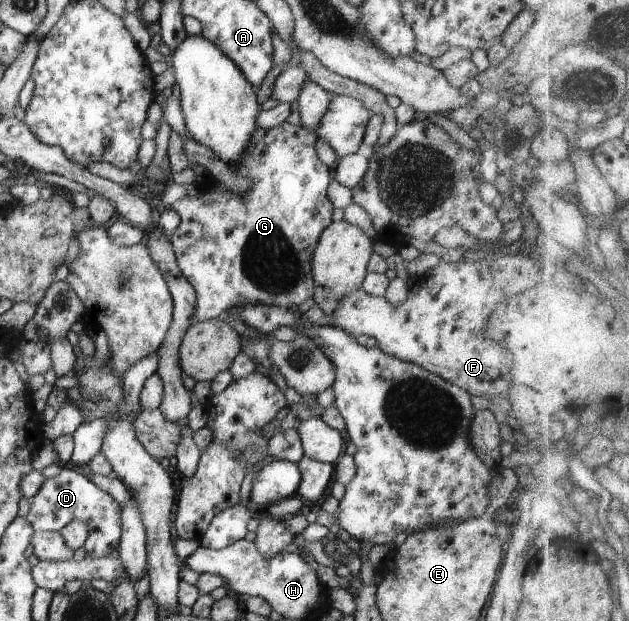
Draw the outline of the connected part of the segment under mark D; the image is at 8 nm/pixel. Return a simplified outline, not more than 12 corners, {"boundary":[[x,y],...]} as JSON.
{"boundary":[[62,465],[30,500],[36,532],[88,523],[86,552],[121,539],[121,506],[82,469]]}

